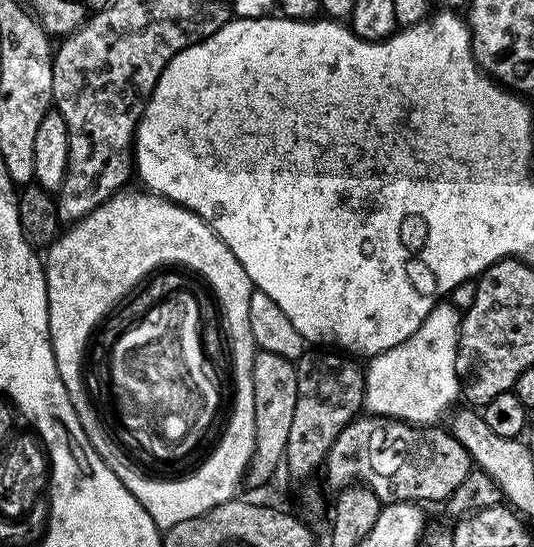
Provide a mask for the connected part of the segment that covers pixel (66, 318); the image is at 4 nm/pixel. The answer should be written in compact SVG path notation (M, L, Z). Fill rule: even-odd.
M121 190L115 195L111 195L94 213L90 213L85 219L71 224L63 233L57 235L52 246L46 251L46 285L48 286L48 337L52 341L54 349L54 361L58 365L58 373L62 377L62 385L66 385L66 393L70 393L70 401L74 405L74 413L78 413L78 421L98 457L114 469L114 477L122 481L130 493L150 513L154 525L161 529L167 529L178 525L178 521L190 521L190 517L198 517L218 505L222 505L228 499L237 494L236 491L246 479L248 463L252 459L254 449L254 393L252 392L252 361L251 356L254 351L253 344L250 342L250 297L254 290L250 277L246 269L230 253L227 245L217 237L215 230L200 216L193 211L187 211L185 207L180 207L170 200L164 199L161 195L153 195L147 190L140 191ZM177 263L180 267L189 267L192 271L197 271L206 282L212 286L212 291L216 294L216 299L220 302L220 311L224 314L224 331L232 338L232 351L236 355L245 355L245 359L240 359L236 363L236 400L232 403L232 420L228 423L228 428L224 431L224 436L220 439L220 444L212 451L212 456L201 465L197 471L192 471L189 475L184 475L181 479L151 479L148 475L143 475L134 464L128 460L128 455L108 436L108 431L104 428L104 423L100 420L100 415L96 412L96 407L92 404L92 399L88 396L88 391L84 388L84 350L88 347L88 338L92 335L92 330L104 319L104 314L115 305L119 299L124 299L151 271L156 271L159 267L172 267Z

